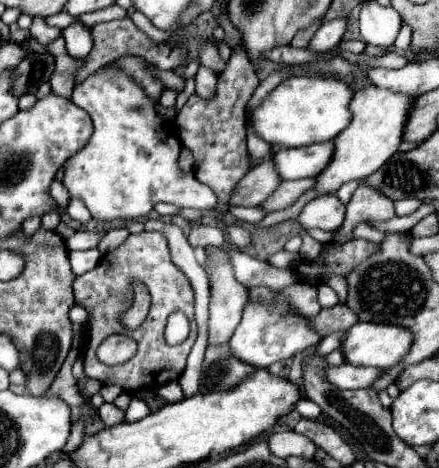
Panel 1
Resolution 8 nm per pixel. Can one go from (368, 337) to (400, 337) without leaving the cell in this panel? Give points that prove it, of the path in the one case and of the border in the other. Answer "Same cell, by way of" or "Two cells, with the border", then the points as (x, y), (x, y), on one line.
Same cell, by way of (369, 335), (387, 342)

